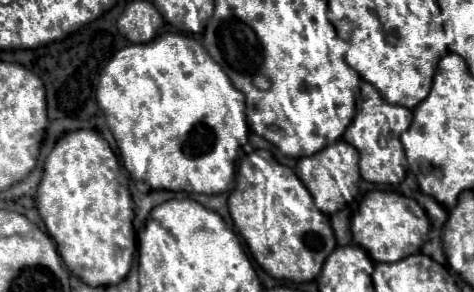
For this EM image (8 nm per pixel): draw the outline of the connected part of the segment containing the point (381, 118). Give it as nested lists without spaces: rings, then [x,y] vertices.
[[[366,81],[360,83],[362,89],[362,105],[356,113],[354,121],[344,133],[344,141],[352,143],[360,153],[360,173],[370,183],[402,183],[406,177],[406,155],[404,147],[400,143],[400,135],[410,127],[412,123],[412,111],[402,105],[390,105],[386,103],[380,93]]]

